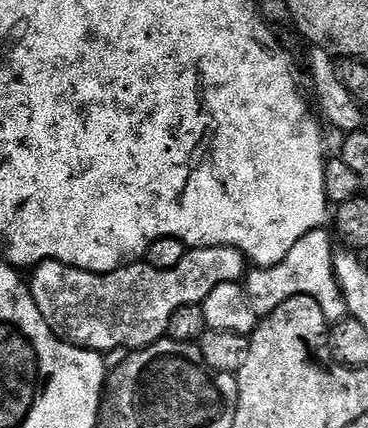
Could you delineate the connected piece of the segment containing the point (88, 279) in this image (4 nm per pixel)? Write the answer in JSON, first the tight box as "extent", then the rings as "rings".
{"extent":[30,245,246,355],"rings":[[[223,245],[188,249],[182,263],[178,263],[178,267],[173,269],[155,269],[147,263],[133,263],[109,273],[88,273],[84,269],[71,269],[70,266],[57,261],[43,261],[41,265],[35,266],[31,273],[30,288],[34,303],[57,334],[81,349],[109,355],[108,353],[114,352],[115,349],[145,349],[147,345],[161,340],[168,332],[170,315],[174,315],[178,307],[200,305],[220,284],[239,282],[246,273],[246,258],[234,247]]]}

